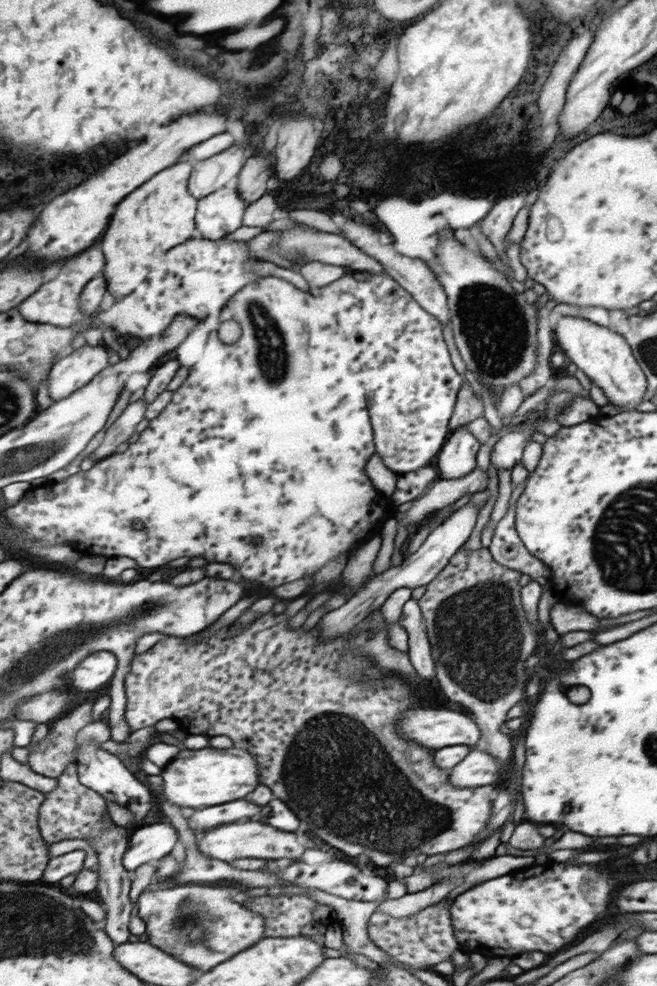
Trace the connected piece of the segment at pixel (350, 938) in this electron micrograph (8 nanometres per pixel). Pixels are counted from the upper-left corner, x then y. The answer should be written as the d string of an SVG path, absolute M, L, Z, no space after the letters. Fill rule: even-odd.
M303 888L311 898L319 901L320 904L329 904L335 908L339 918L338 923L343 928L343 941L345 950L338 950L323 945L323 951L327 958L341 956L353 956L355 954L365 955L377 963L378 966L389 963L389 956L381 953L377 946L369 940L366 926L371 913L376 911L379 901L356 901L341 898L340 896L328 893L317 888Z

